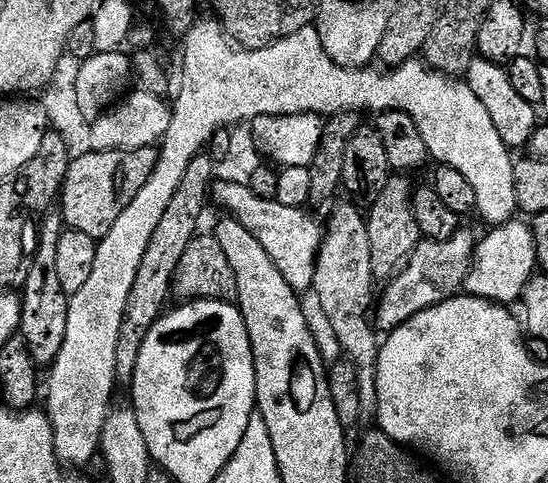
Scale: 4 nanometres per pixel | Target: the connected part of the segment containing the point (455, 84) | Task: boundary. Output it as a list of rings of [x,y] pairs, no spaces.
[[[214,16],[199,19],[195,25],[185,36],[183,45],[183,82],[178,82],[177,92],[173,97],[173,108],[171,111],[171,122],[169,123],[169,131],[165,131],[161,146],[157,151],[157,160],[155,162],[155,170],[153,175],[149,175],[149,183],[145,183],[145,187],[141,187],[141,191],[137,191],[137,199],[133,199],[133,203],[129,203],[129,207],[125,207],[125,211],[121,211],[121,219],[117,219],[117,223],[113,223],[113,227],[109,227],[109,235],[105,235],[97,242],[97,259],[93,259],[93,275],[89,275],[89,280],[85,282],[85,287],[81,287],[81,291],[70,294],[71,302],[69,303],[69,327],[65,327],[65,344],[62,345],[61,351],[57,355],[57,359],[49,366],[51,378],[45,381],[45,397],[47,393],[47,406],[45,412],[47,418],[51,420],[53,427],[53,443],[60,461],[67,467],[83,467],[79,465],[87,465],[91,460],[96,460],[97,454],[100,452],[103,443],[103,428],[107,422],[107,414],[113,408],[111,396],[117,390],[117,335],[121,335],[121,319],[125,319],[125,302],[129,299],[129,290],[133,287],[133,279],[137,279],[137,271],[141,267],[141,259],[145,255],[145,251],[149,247],[149,239],[153,239],[153,231],[157,231],[157,223],[161,223],[161,215],[165,215],[165,207],[169,207],[173,195],[177,195],[177,187],[181,184],[181,175],[185,175],[185,171],[189,167],[189,163],[193,163],[193,159],[200,156],[204,152],[205,146],[211,140],[215,132],[226,130],[232,125],[239,122],[250,123],[255,117],[261,115],[269,116],[295,116],[298,113],[315,113],[320,115],[334,115],[337,113],[354,113],[356,111],[364,111],[363,109],[372,109],[372,114],[378,115],[386,109],[396,109],[397,111],[406,111],[413,119],[413,123],[417,123],[417,131],[421,131],[421,135],[425,139],[425,147],[428,154],[432,158],[436,157],[439,165],[448,165],[453,167],[453,171],[461,171],[461,175],[465,175],[465,179],[469,179],[469,184],[473,187],[473,192],[477,195],[477,207],[475,213],[483,216],[488,221],[488,226],[494,227],[503,225],[507,221],[512,220],[516,216],[519,204],[517,203],[517,187],[513,187],[513,171],[515,170],[515,161],[513,160],[512,150],[501,139],[501,135],[497,135],[497,127],[493,127],[493,119],[489,119],[489,111],[485,111],[481,99],[477,99],[477,95],[473,95],[473,91],[467,85],[466,80],[448,77],[446,73],[438,73],[432,69],[430,65],[419,59],[406,61],[403,65],[394,66],[394,68],[364,67],[362,69],[346,69],[337,63],[333,63],[333,59],[329,59],[329,55],[323,49],[321,43],[321,35],[318,28],[314,24],[305,26],[301,31],[297,31],[293,35],[289,35],[285,39],[275,41],[269,47],[264,49],[245,49],[236,47],[230,36],[225,32],[222,24]]]

